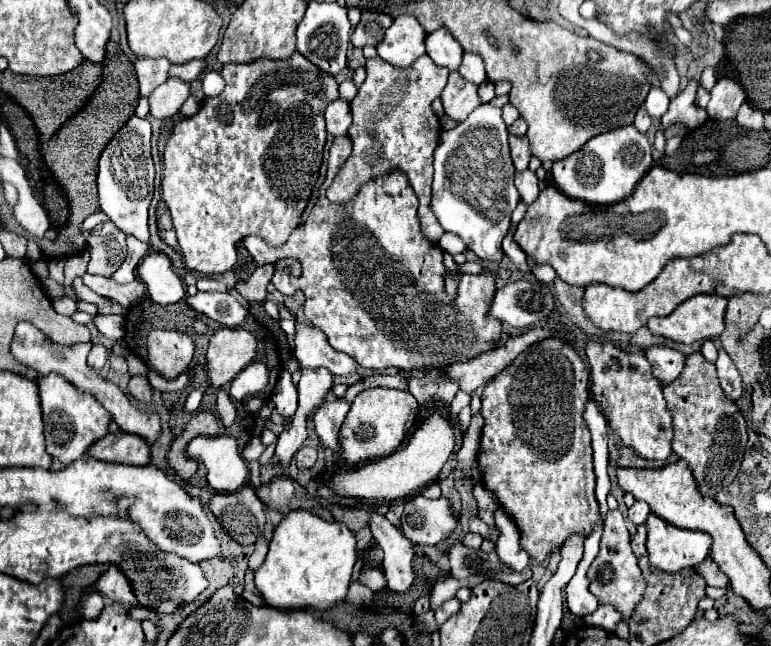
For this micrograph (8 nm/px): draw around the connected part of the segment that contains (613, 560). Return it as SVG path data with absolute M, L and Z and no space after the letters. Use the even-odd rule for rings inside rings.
M618 509L608 511L608 515L604 519L600 553L588 569L588 579L590 579L590 591L598 597L600 605L612 605L622 615L624 621L634 617L638 603L644 599L646 579L642 577L642 571L638 567L638 559L634 557L634 553L630 549L630 535L624 525L624 517Z

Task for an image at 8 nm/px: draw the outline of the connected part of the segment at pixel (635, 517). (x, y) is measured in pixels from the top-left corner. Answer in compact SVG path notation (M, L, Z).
M634 501L634 505L628 509L628 519L634 525L642 525L648 519L648 515L650 515L650 507L644 501Z

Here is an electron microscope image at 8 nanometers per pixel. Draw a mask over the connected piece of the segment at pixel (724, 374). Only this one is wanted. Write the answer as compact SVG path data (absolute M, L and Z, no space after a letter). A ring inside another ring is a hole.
M718 349L718 359L716 359L716 369L718 369L718 377L720 377L720 385L724 389L724 393L730 399L738 399L742 393L742 381L740 381L740 373L736 371L730 355L724 349Z

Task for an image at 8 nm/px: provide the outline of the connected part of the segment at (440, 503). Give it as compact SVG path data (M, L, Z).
M414 495L406 501L400 529L412 545L436 545L448 539L454 527L456 519L452 517L448 499L426 499L424 495Z

